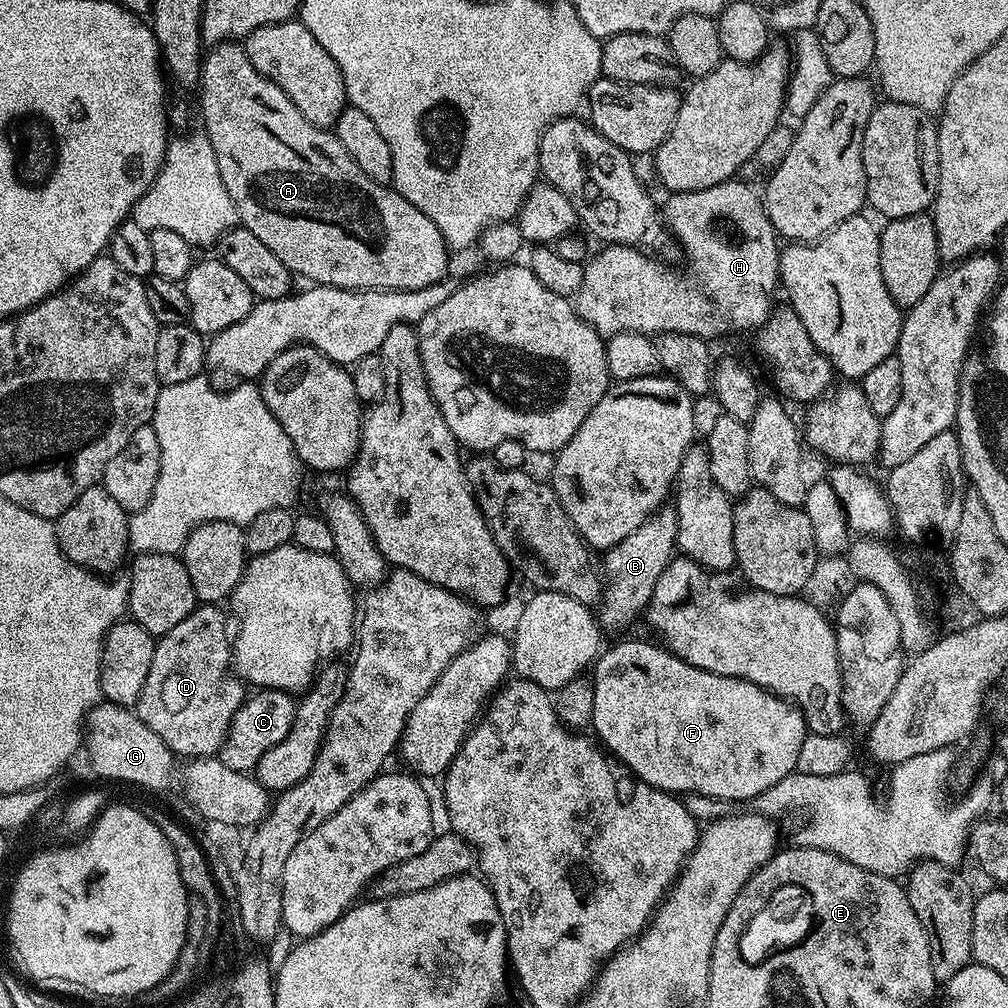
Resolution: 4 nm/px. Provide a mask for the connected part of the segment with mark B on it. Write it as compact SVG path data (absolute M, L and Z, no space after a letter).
M662 506L630 538L622 538L622 542L615 544L613 548L607 549L602 556L602 599L598 605L598 623L605 633L620 632L623 628L631 626L638 612L643 613L648 607L648 599L652 596L652 587L655 586L662 570L674 559L677 551L676 535L678 534L678 518L675 507Z

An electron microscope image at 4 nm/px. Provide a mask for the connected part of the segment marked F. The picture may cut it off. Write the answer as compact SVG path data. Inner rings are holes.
M624 640L621 644L614 645L613 648L605 647L596 657L594 667L590 672L590 679L594 686L594 718L590 725L591 731L596 731L595 739L613 757L616 755L615 759L623 764L637 780L643 780L650 786L673 794L697 792L698 795L708 795L710 798L722 799L727 802L735 802L734 800L752 802L756 796L769 790L773 784L781 781L786 775L797 771L799 750L802 749L804 738L809 734L808 728L804 725L804 715L800 713L797 705L793 704L791 700L785 700L782 696L775 696L772 692L767 692L762 686L749 680L698 670L694 666L685 664L673 652L669 652L659 643L656 644L647 644L644 640Z

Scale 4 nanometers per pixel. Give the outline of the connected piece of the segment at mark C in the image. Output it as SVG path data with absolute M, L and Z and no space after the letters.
M266 688L252 695L245 699L238 714L234 714L234 718L230 722L230 730L224 739L224 745L218 753L220 761L226 766L230 766L230 770L251 773L258 766L262 756L272 746L278 746L278 742L282 742L282 738L286 738L286 734L296 721L298 700L293 693Z

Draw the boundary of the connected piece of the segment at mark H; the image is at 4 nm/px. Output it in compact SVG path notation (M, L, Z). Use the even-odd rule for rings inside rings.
M733 178L726 182L718 182L718 186L706 186L706 190L690 190L689 192L673 192L667 198L668 201L662 204L662 219L670 229L671 235L680 239L680 244L684 247L684 256L688 259L688 268L692 271L692 276L679 276L676 272L671 272L664 264L659 264L655 260L655 255L639 248L632 248L629 244L608 244L596 257L589 259L584 264L584 281L574 297L574 307L576 312L584 319L598 335L605 338L618 334L619 332L643 332L645 334L663 334L665 332L677 332L678 334L690 334L691 336L701 336L703 340L715 341L715 336L724 336L727 332L740 332L743 328L758 330L766 322L766 318L771 314L774 307L772 295L778 292L780 284L780 253L782 251L781 241L776 235L774 226L764 209L764 202L759 191L756 192L751 183L739 178Z

